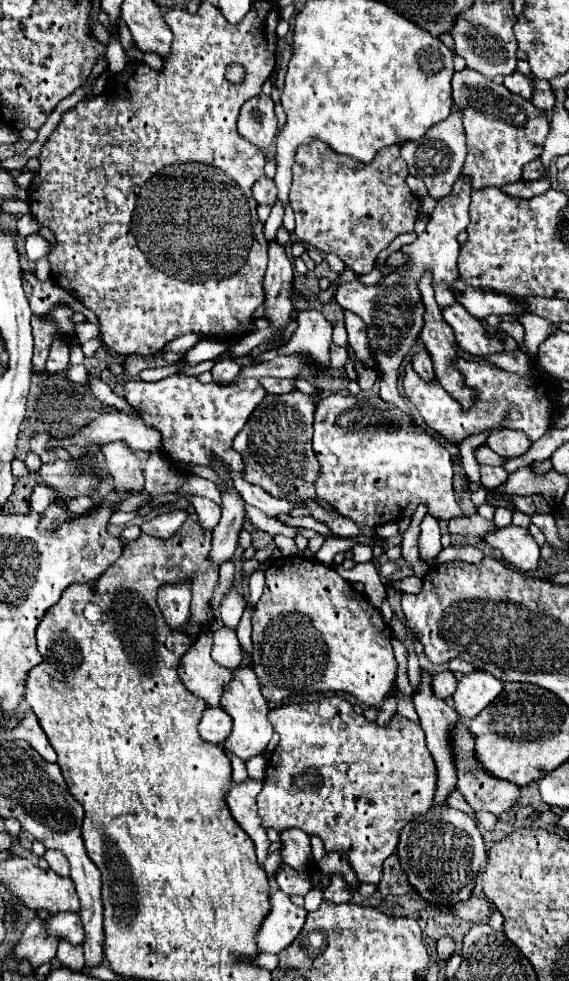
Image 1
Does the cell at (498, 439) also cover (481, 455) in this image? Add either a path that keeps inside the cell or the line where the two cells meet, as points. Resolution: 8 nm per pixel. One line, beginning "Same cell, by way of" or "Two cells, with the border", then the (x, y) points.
Two cells, with the border (485, 444), (490, 449), (492, 449), (498, 456), (501, 456), (505, 459)

